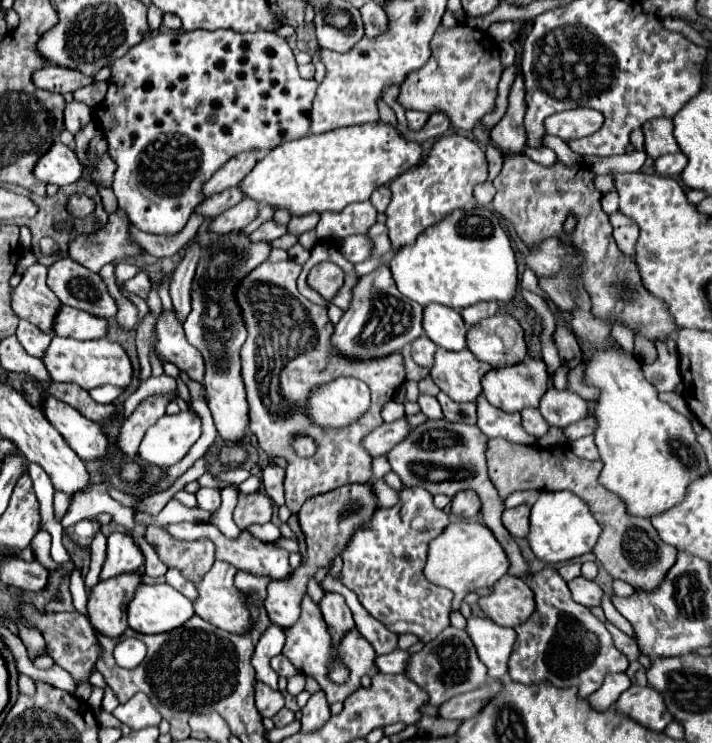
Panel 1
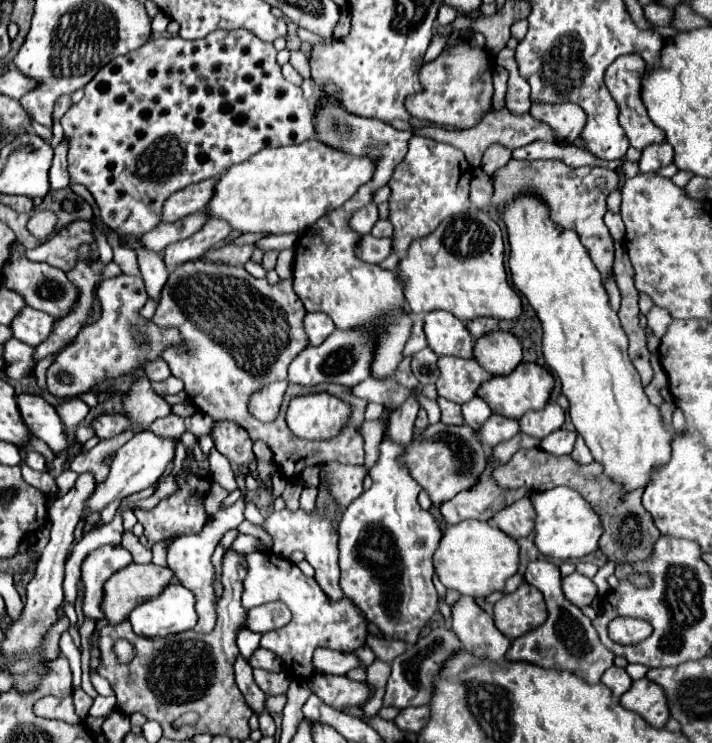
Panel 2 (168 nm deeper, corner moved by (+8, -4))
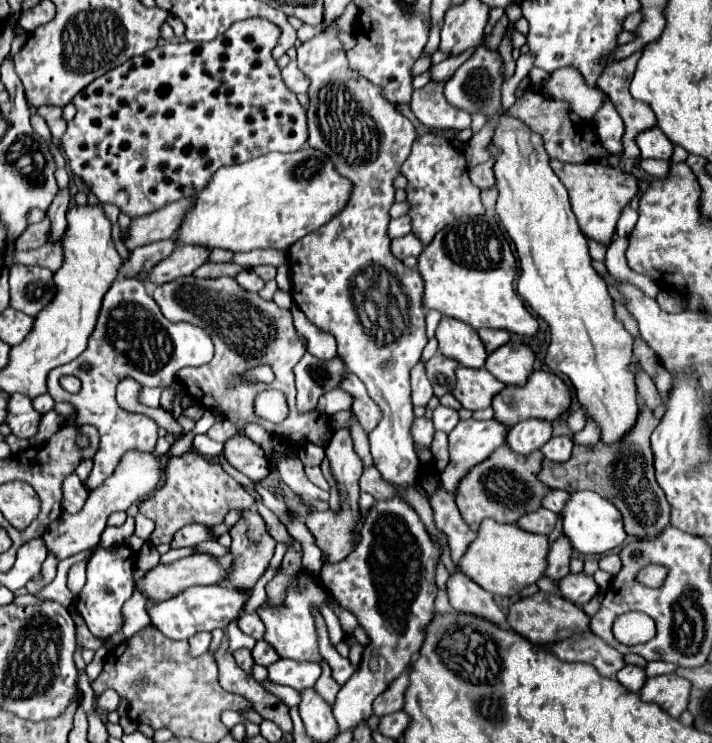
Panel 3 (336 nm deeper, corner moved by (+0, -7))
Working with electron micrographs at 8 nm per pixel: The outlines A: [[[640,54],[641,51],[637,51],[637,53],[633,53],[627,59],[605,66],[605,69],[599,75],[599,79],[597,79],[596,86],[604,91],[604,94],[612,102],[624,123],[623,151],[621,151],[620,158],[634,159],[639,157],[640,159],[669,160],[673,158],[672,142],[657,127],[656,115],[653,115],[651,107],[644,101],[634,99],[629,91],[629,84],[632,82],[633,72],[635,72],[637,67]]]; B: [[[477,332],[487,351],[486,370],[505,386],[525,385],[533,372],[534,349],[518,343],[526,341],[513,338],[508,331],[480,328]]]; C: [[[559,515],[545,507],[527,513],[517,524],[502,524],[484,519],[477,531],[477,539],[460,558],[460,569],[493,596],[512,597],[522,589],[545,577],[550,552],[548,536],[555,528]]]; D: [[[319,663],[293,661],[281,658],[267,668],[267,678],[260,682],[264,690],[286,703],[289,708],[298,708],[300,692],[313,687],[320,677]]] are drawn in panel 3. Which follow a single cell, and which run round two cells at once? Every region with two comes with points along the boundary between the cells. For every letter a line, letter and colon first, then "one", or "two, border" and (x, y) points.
A: two, border (656, 126), (654, 125), (642, 130), (634, 138), (635, 144), (639, 148), (639, 156)
B: two, border (513, 338), (500, 346), (487, 354)
C: two, border (517, 523), (523, 530), (548, 535)
D: two, border (267, 677), (273, 682), (292, 686), (299, 692)

